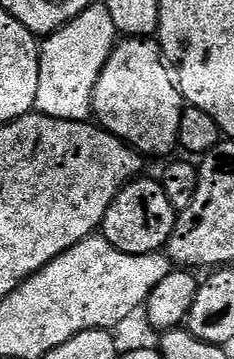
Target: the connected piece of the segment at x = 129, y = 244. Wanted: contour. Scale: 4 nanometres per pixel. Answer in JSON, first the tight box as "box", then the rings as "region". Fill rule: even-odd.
{"box":[102,179,178,255],"region":[[[144,179],[129,180],[114,202],[110,202],[110,210],[104,215],[102,235],[128,255],[150,255],[167,249],[168,239],[176,225],[178,213],[174,206],[170,206],[163,183],[159,179]]]}

